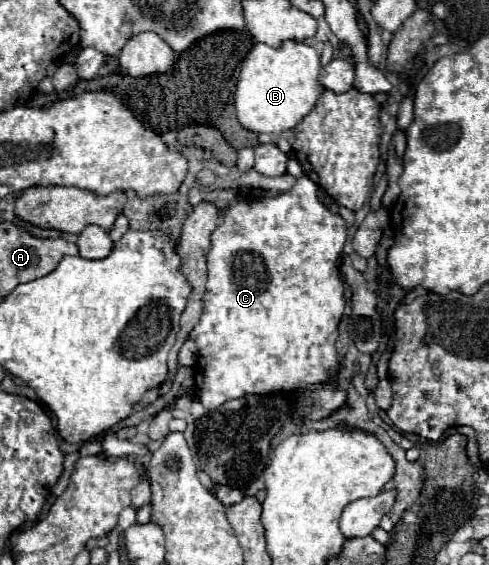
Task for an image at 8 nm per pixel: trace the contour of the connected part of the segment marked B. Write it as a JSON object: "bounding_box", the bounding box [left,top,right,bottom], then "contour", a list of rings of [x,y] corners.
{"bounding_box":[234,40,322,134],"contour":[[[288,40],[280,48],[268,44],[254,44],[248,52],[234,92],[234,106],[238,122],[252,132],[280,134],[292,130],[314,108],[322,86],[318,82],[320,56],[306,42]]]}

